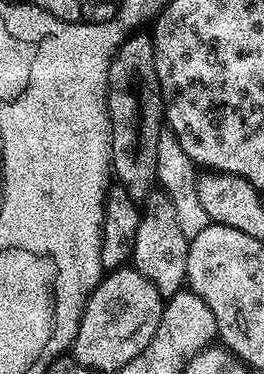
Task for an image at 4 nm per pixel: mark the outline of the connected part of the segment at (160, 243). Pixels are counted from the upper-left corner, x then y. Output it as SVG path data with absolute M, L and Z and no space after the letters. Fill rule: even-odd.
M156 190L147 195L142 201L135 249L131 255L133 267L164 297L172 296L184 291L187 284L187 246L189 237L181 230L177 222L177 210L173 210L173 202L169 202L167 195Z

